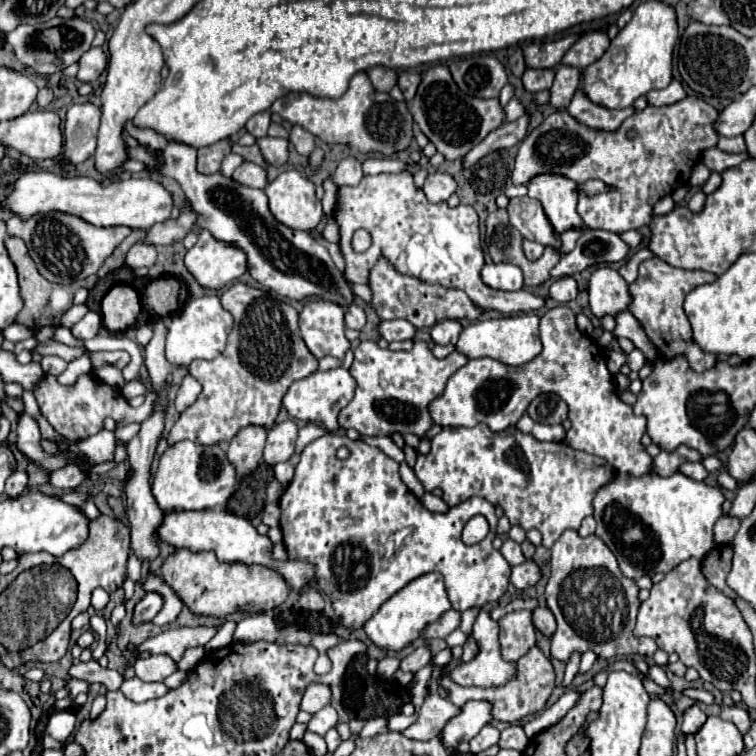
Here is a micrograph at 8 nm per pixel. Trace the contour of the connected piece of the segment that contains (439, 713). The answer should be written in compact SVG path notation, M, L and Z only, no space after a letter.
M432 677L428 684L427 698L423 702L423 708L419 710L419 718L401 734L411 740L431 740L451 718L455 718L455 714L459 714L459 710L459 706L437 694L437 686Z

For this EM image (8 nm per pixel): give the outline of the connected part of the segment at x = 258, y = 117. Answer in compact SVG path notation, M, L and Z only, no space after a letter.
M265 110L265 112L259 112L255 114L249 122L247 122L247 132L253 134L255 138L261 138L267 134L267 128L269 128L269 122L271 122L271 112Z

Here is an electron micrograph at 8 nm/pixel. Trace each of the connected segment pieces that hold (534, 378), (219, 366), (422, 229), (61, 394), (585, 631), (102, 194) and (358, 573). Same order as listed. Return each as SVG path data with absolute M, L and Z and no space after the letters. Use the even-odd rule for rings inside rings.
M567 306L551 308L541 316L539 336L543 344L541 354L519 368L493 358L469 360L463 368L459 368L449 378L445 392L429 406L435 424L443 428L471 428L483 422L493 432L503 432L519 422L519 418L527 412L527 406L539 394L559 394L569 408L569 420L573 424L571 432L565 436L565 442L571 448L605 458L623 474L651 474L653 458L641 446L645 418L635 416L633 408L619 398L613 376L605 366L605 352L591 338L579 332L575 314Z
M241 282L223 292L221 304L235 316L233 332L229 334L227 348L217 358L189 364L189 374L199 380L203 392L169 430L169 446L181 440L205 446L229 442L249 424L269 428L279 414L281 400L289 386L317 370L317 358L301 338L297 326L299 314L293 306Z
M409 172L363 176L357 186L339 186L333 220L339 226L345 276L353 284L369 284L369 272L383 256L399 274L413 276L427 284L463 290L481 310L515 314L533 312L545 306L545 298L527 290L503 292L483 284L479 272L485 262L479 238L479 216L475 208L467 204L449 208L447 202L429 202L423 190L415 186L413 174ZM359 228L371 234L371 246L365 252L355 252L351 248L351 238Z
M47 374L39 382L39 388L35 388L35 398L39 402L41 414L61 436L87 438L87 436L97 434L103 428L105 418L113 418L117 426L143 422L145 418L151 416L157 396L154 392L149 392L146 401L139 408L133 408L127 404L127 400L115 388L107 386L105 382L95 382L95 378L91 378L87 374L79 376L73 386L61 386L55 376Z
M567 530L551 548L551 578L545 586L547 606L557 620L557 630L551 638L551 656L569 662L573 652L581 656L595 652L601 660L645 656L651 658L657 650L655 640L635 638L635 616L639 610L635 580L623 576L617 558L597 536L581 538L575 530Z
M31 172L21 176L5 200L5 208L21 218L31 218L39 212L67 212L83 218L93 226L129 226L149 230L155 222L171 218L173 194L153 178L129 178L101 186L93 178L65 178L51 172Z
M323 434L301 452L295 478L281 496L281 532L287 554L289 558L309 560L315 564L317 588L331 598L335 614L343 620L347 628L363 628L363 624L375 614L375 610L379 610L379 606L385 600L389 600L411 580L427 572L443 574L447 592L451 594L451 606L459 612L465 612L469 608L483 608L489 602L497 602L509 586L511 566L501 556L501 552L491 546L495 538L495 528L497 528L495 506L491 506L485 498L469 498L463 504L449 508L449 512L445 514L429 512L421 504L421 500L415 494L411 494L409 488L401 482L399 464L395 460L391 460L375 446L369 446L365 442L353 442L347 436L337 434ZM341 446L349 448L347 460L339 460L335 456L337 448ZM475 514L485 516L491 530L483 542L475 546L465 546L461 540L461 532L463 526ZM407 526L413 526L415 530L403 540L401 550L395 554L395 546L387 538L389 534Z

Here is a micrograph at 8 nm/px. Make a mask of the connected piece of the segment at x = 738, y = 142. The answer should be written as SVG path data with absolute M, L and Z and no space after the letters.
M735 136L735 138L719 138L717 148L721 148L721 150L727 152L727 154L741 154L741 152L747 150L747 148L745 148L743 136Z

